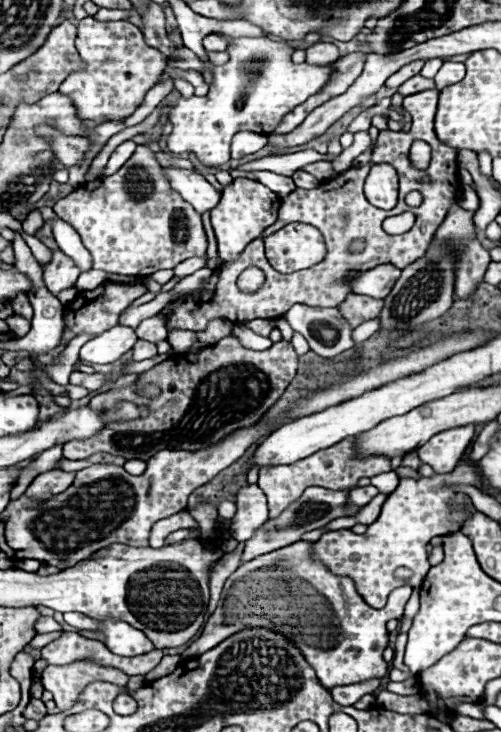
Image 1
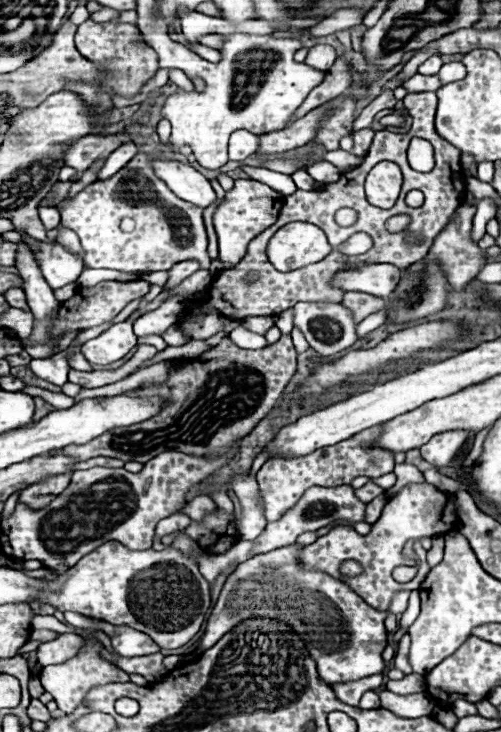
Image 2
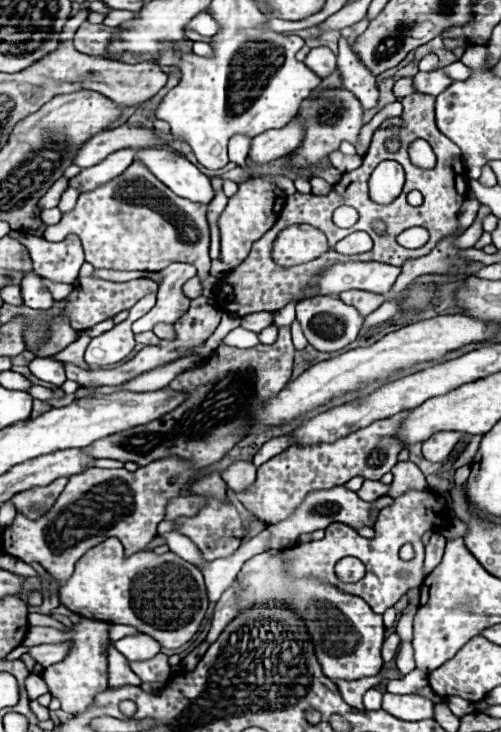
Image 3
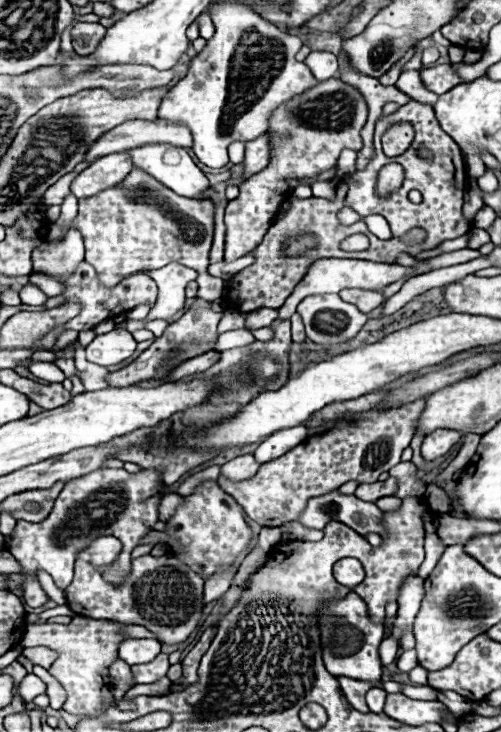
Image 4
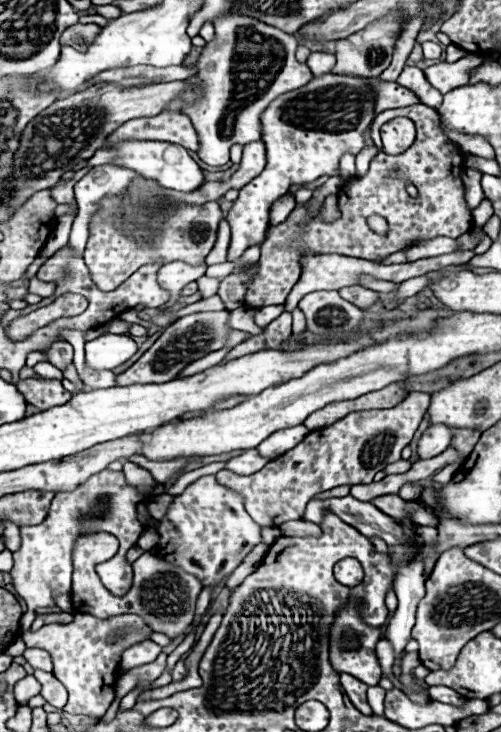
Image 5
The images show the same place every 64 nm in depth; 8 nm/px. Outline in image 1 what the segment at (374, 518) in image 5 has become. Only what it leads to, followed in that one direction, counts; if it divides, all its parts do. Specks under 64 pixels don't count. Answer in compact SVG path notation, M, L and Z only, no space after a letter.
M306 488L304 494L298 500L294 500L278 518L266 520L254 532L254 536L250 540L246 540L246 548L244 548L244 554L242 554L240 562L248 562L248 560L254 560L256 556L262 556L262 554L268 554L272 550L278 550L278 548L284 548L288 544L294 544L294 542L300 540L300 536L304 532L322 528L328 522L332 522L334 518L354 516L358 512L358 508L356 506L348 506L346 500L348 500L348 492L344 492L344 490L328 492L328 488Z

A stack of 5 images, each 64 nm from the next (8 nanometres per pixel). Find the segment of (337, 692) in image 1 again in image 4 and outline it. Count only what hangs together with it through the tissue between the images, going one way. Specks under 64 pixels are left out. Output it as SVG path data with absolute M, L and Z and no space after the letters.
M344 676L338 678L340 682L340 688L342 688L342 694L346 696L346 700L360 712L368 712L368 706L364 702L364 696L366 692L372 688L372 684L369 682L362 682L362 680L348 680Z

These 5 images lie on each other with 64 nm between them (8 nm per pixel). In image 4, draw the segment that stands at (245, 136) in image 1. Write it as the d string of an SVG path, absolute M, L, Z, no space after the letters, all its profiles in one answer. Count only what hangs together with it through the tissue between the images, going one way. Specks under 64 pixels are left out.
M236 140L228 146L228 154L230 154L232 164L242 164L244 162L244 148L246 148L246 142L240 142L240 140Z

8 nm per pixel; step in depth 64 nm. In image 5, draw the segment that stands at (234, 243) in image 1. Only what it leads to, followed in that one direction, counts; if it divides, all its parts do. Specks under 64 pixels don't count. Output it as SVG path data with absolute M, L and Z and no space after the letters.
M320 76L314 78L304 88L298 88L294 92L288 92L280 98L276 98L268 110L262 114L262 140L268 154L268 164L260 176L256 176L243 188L240 188L236 202L232 204L226 220L230 224L230 248L228 248L228 260L238 260L244 250L248 250L254 244L260 244L264 240L264 234L270 226L270 206L288 194L288 188L292 184L308 184L318 180L320 176L338 176L338 162L342 154L358 154L364 148L364 130L368 128L374 112L374 98L372 90L366 86L364 80L352 78L352 76Z

